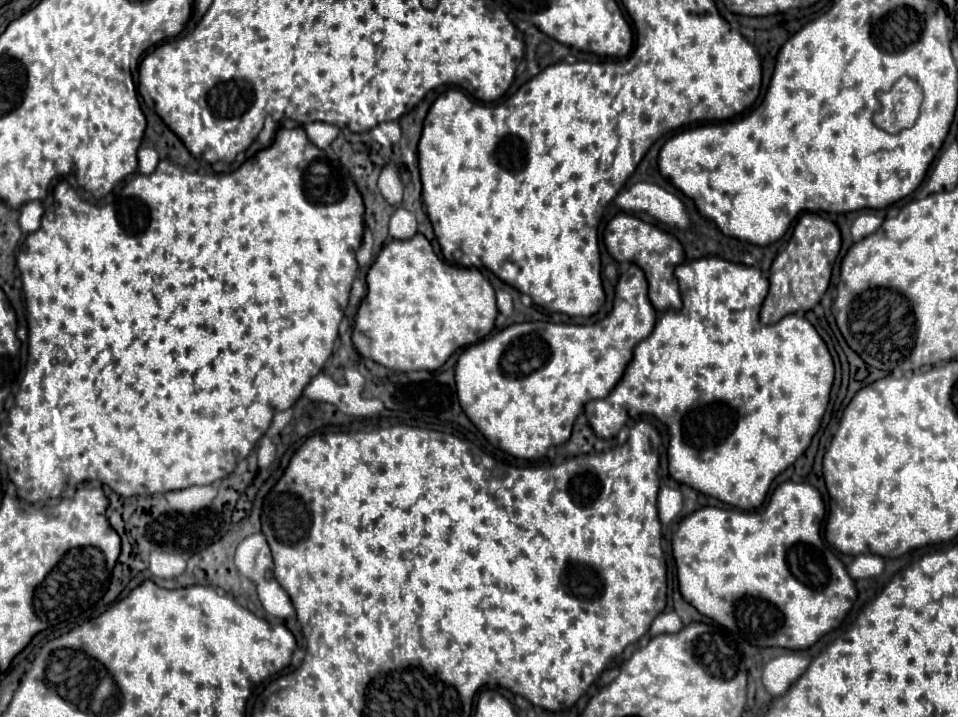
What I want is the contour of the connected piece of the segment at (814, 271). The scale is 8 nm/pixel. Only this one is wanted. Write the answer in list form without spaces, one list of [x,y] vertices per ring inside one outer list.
[[[802,213],[788,241],[788,247],[774,259],[770,267],[770,291],[762,303],[760,321],[770,325],[778,323],[784,315],[814,309],[828,289],[832,265],[838,257],[841,244],[841,233],[832,221],[822,219],[816,213]]]

